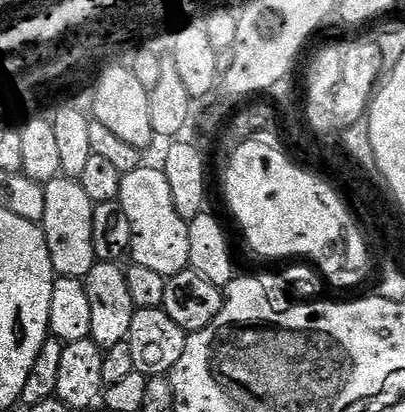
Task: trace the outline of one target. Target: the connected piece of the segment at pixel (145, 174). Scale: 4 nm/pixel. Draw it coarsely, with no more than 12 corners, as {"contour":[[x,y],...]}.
{"contour":[[164,168],[121,178],[132,264],[190,268],[189,221]]}

